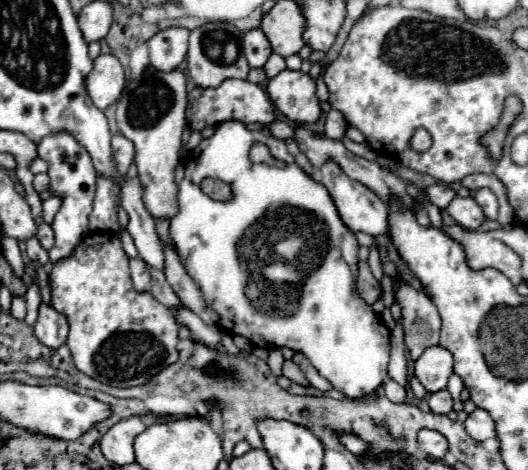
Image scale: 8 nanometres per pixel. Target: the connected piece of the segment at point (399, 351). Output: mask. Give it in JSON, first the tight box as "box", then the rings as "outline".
{"box":[388,320,408,386],"outline":[[[400,320],[396,322],[396,328],[392,330],[390,338],[390,364],[388,364],[388,376],[396,380],[400,386],[408,384],[408,366],[406,366],[406,346],[404,346],[404,334]]]}

